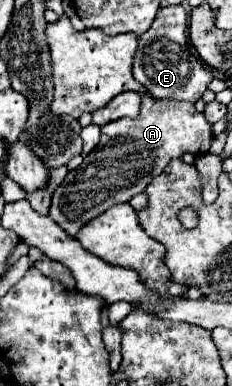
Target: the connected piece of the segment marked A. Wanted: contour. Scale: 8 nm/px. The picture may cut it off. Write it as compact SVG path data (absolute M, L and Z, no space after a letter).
M143 95L139 117L111 121L101 127L101 141L95 151L91 151L77 169L69 171L63 183L53 191L49 217L63 225L67 235L77 235L85 223L99 217L109 207L141 193L153 177L161 175L171 159L183 153L207 153L211 139L211 123L207 123L205 115L191 103L155 101Z

